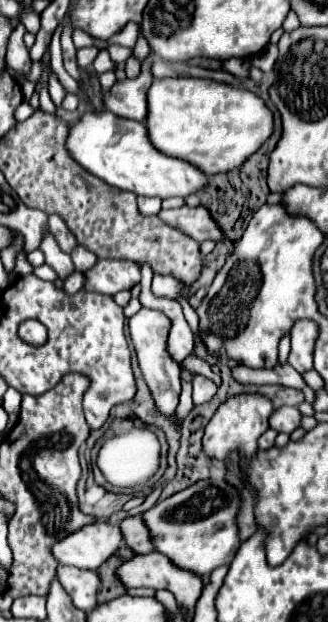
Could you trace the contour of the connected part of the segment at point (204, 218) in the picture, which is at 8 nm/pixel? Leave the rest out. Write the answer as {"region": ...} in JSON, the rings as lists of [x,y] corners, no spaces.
{"region":[[[201,205],[201,207],[179,207],[179,209],[169,209],[169,211],[159,211],[157,217],[161,217],[161,221],[165,221],[167,225],[173,225],[173,229],[181,229],[181,233],[189,233],[189,237],[193,237],[195,241],[205,241],[205,239],[213,239],[213,241],[221,241],[223,233],[219,231],[217,223],[213,223],[209,211]]]}

